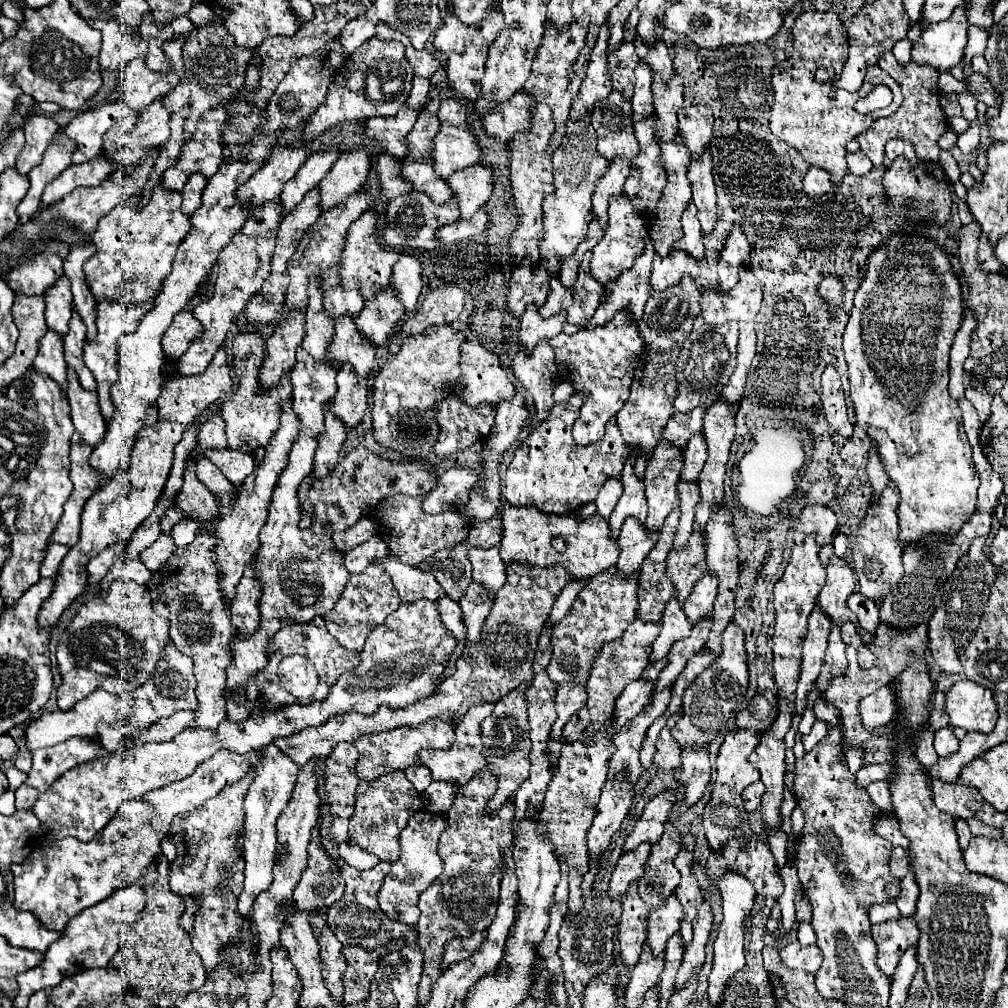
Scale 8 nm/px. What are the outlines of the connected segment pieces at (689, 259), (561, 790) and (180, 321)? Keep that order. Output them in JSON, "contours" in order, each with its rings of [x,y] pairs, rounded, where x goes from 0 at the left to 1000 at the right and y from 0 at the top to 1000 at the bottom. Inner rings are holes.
{"contours":[[[[666,248],[660,256],[650,254],[648,256],[648,274],[646,274],[648,292],[672,282],[680,270],[684,270],[686,274],[691,274],[691,270],[693,270],[691,258],[688,254],[684,254],[682,250]]],[[[596,724],[590,730],[584,730],[582,734],[563,738],[563,742],[559,742],[559,750],[555,752],[555,760],[549,766],[547,778],[543,780],[539,802],[535,806],[537,821],[545,825],[551,837],[553,851],[559,849],[561,857],[564,859],[564,903],[563,903],[564,909],[570,909],[570,905],[578,897],[576,873],[578,873],[578,867],[584,863],[582,823],[588,817],[592,796],[596,790],[596,782],[602,774],[602,760],[608,746],[610,746],[610,738],[606,736],[606,730],[602,728],[602,724]]],[[[182,308],[172,315],[172,321],[166,325],[166,329],[162,331],[162,347],[168,355],[178,357],[182,353],[182,349],[188,345],[188,339],[197,333],[197,329],[201,329],[201,323],[191,317],[189,310]]]]}

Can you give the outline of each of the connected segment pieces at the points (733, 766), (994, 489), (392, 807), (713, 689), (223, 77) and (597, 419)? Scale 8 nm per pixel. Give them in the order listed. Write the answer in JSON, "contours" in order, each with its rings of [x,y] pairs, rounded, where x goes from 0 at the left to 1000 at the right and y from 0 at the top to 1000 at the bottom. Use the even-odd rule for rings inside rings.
{"contours":[[[[727,722],[725,726],[721,726],[715,742],[713,742],[713,750],[711,750],[711,776],[709,782],[705,786],[705,794],[699,800],[697,806],[697,821],[701,827],[701,835],[705,839],[707,845],[717,845],[717,839],[725,833],[725,831],[745,831],[745,817],[743,817],[743,810],[737,802],[737,794],[735,794],[735,786],[753,774],[753,764],[745,760],[745,756],[741,754],[743,748],[749,744],[749,740],[753,738],[753,726],[749,724],[737,724],[737,722]]],[[[958,395],[952,396],[950,402],[954,407],[955,423],[964,443],[965,458],[971,476],[973,476],[969,486],[967,510],[943,534],[924,530],[924,532],[914,534],[910,540],[900,540],[898,542],[898,546],[896,546],[896,560],[898,560],[896,575],[892,575],[888,585],[884,585],[880,591],[876,591],[874,603],[872,603],[872,617],[880,619],[884,623],[890,623],[890,625],[902,625],[902,623],[908,623],[912,619],[920,619],[924,615],[930,601],[936,599],[936,579],[941,575],[943,567],[947,565],[949,556],[961,546],[961,540],[965,538],[965,534],[981,530],[983,510],[985,510],[985,504],[989,502],[989,494],[995,488],[995,478],[991,476],[991,470],[983,464],[972,440],[975,421],[972,419],[965,402]]],[[[388,766],[374,774],[358,774],[354,780],[352,806],[346,812],[346,835],[372,847],[376,853],[392,855],[396,851],[396,827],[408,808],[420,804],[420,792],[412,786],[400,766]]],[[[727,617],[717,627],[717,647],[705,661],[693,669],[688,679],[678,688],[678,710],[666,724],[668,732],[674,738],[693,738],[701,740],[713,724],[719,722],[723,710],[729,704],[735,704],[739,696],[739,687],[743,679],[743,663],[741,663],[741,645],[739,645],[739,629]]],[[[211,20],[209,24],[201,28],[193,28],[186,36],[186,44],[182,46],[182,65],[184,71],[180,75],[180,81],[166,93],[162,95],[164,107],[174,113],[182,105],[188,105],[189,113],[184,119],[184,139],[189,137],[189,131],[193,131],[193,123],[205,107],[211,107],[213,103],[225,103],[225,95],[233,91],[233,87],[241,85],[243,79],[243,67],[251,58],[251,50],[247,48],[237,48],[233,44],[233,38],[221,28],[219,20]]],[[[618,308],[618,310],[612,310],[608,317],[598,323],[592,323],[588,327],[576,327],[568,333],[555,331],[547,335],[545,341],[551,347],[557,375],[566,379],[570,387],[584,389],[576,405],[576,411],[570,417],[568,437],[574,442],[590,440],[598,435],[600,421],[604,419],[604,415],[618,405],[624,393],[628,367],[638,349],[638,335],[634,331],[632,319],[628,317],[624,308]]]]}

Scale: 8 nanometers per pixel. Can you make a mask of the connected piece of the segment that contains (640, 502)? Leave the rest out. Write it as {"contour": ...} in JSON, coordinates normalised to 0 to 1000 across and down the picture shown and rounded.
{"contour":[[[634,444],[626,448],[626,454],[622,456],[618,468],[616,468],[616,478],[618,478],[618,492],[610,504],[610,508],[604,514],[606,530],[614,532],[614,524],[622,512],[630,512],[634,516],[642,514],[642,494],[640,494],[640,482],[638,476],[628,468],[630,454],[634,452]]]}

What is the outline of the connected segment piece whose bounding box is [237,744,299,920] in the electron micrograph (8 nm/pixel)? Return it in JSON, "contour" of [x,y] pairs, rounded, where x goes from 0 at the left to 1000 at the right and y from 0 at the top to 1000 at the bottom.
{"contour":[[[267,738],[265,742],[259,744],[259,754],[253,760],[253,766],[255,766],[255,770],[249,776],[247,786],[243,790],[243,817],[241,817],[241,823],[243,823],[243,845],[241,845],[243,879],[235,891],[235,907],[241,913],[245,913],[251,907],[253,891],[259,885],[263,885],[271,875],[273,837],[275,837],[273,815],[275,815],[277,808],[283,804],[283,800],[287,798],[289,786],[293,782],[297,760],[289,752],[281,750],[281,746],[273,738]]]}

